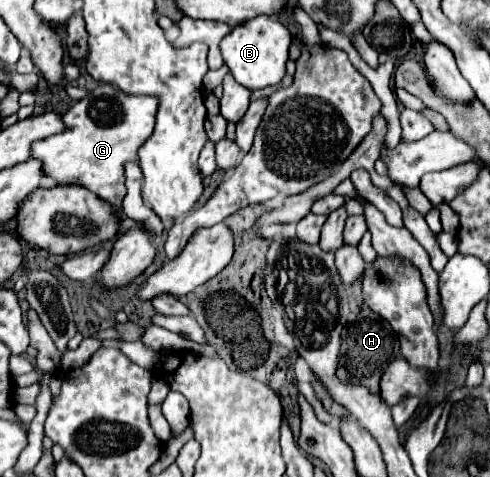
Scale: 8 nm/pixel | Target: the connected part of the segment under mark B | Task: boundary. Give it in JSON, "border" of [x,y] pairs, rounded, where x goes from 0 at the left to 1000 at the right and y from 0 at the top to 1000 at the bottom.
{"border":[[[524,34],[524,38],[516,38],[516,42],[504,42],[504,46],[480,55],[480,59],[471,63],[471,71],[451,84],[451,113],[455,113],[459,134],[463,134],[467,147],[471,147],[476,164],[480,164],[488,176],[496,176],[496,180],[508,184],[508,189],[533,189],[533,184],[569,176],[569,172],[578,168],[578,159],[586,155],[582,134],[586,134],[586,126],[590,126],[590,96],[594,96],[594,92],[598,92],[598,75],[594,75],[594,67],[586,63],[582,50],[573,50],[569,42],[553,42],[553,34]]]}

